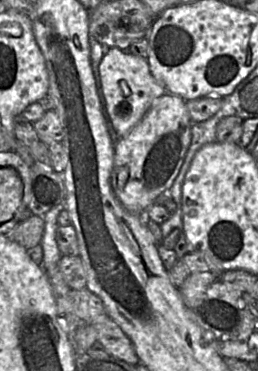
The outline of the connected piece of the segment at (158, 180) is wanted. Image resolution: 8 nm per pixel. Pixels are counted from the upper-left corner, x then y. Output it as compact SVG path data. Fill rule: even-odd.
M166 92L155 100L134 128L119 138L114 146L111 186L127 211L145 215L155 199L171 188L191 143L193 124L186 101Z

